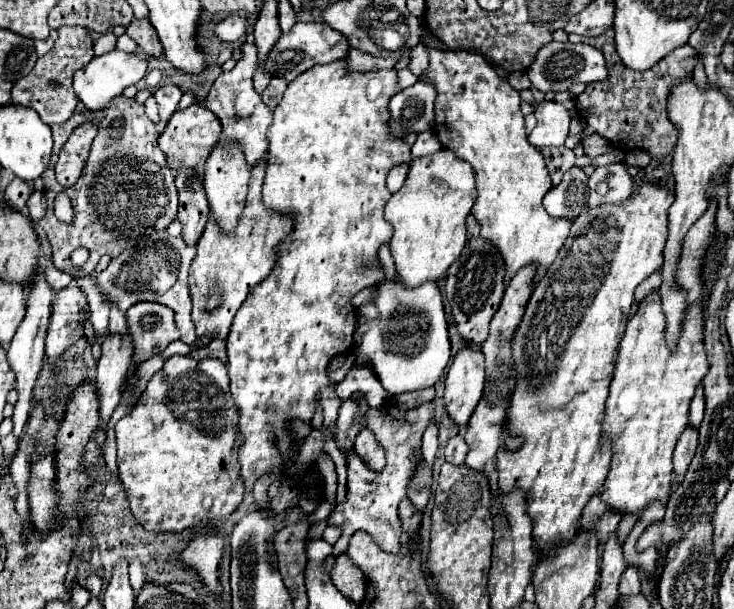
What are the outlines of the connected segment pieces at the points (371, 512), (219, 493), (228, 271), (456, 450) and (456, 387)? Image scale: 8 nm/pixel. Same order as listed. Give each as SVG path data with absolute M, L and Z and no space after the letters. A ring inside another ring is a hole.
M425 402L417 408L399 408L397 404L383 404L381 408L367 408L367 412L361 418L363 428L369 428L377 442L385 448L387 462L383 470L375 472L367 466L367 462L355 452L355 448L347 448L347 492L349 498L345 504L339 504L335 512L327 518L329 524L341 528L341 536L351 538L353 532L365 530L381 550L401 554L401 518L399 518L399 502L407 498L409 484L421 466L421 436L429 422L435 416L435 404Z
M179 354L171 356L169 360L165 360L163 368L151 376L151 380L147 382L145 392L141 394L141 398L133 406L133 410L129 414L125 414L115 424L115 432L117 432L117 466L119 466L119 476L121 476L123 488L127 492L127 500L129 500L133 516L147 530L151 530L151 532L181 532L181 530L193 528L199 522L223 520L241 504L245 488L243 488L243 480L239 476L239 466L237 466L237 408L233 406L233 400L231 400L231 394L229 394L229 376L227 376L225 362L221 362L217 358L193 360L189 356L179 356Z
M255 164L251 172L245 212L243 218L239 218L239 228L231 236L223 236L223 232L215 228L215 220L209 220L203 236L197 242L197 256L191 262L189 284L193 296L193 322L199 338L211 336L213 340L223 340L223 342L227 340L233 316L237 314L239 306L245 302L251 288L257 286L261 280L265 280L267 274L273 270L277 258L277 246L283 240L287 240L287 236L293 230L289 216L279 216L263 208L261 202L263 176L265 176L265 164ZM215 286L219 288L221 304L213 310L207 310L207 300L211 298Z
M461 434L453 436L445 448L445 460L453 464L461 464L465 460L465 454L467 454L467 442L463 440Z
M465 346L457 352L445 380L445 410L463 430L483 394L485 364L483 354Z

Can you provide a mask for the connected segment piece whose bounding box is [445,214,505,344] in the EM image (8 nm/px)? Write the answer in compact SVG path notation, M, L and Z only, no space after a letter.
M473 214L467 216L467 230L467 248L463 250L463 256L459 256L459 260L455 260L455 264L449 268L445 292L459 334L465 340L481 344L487 338L489 322L497 312L505 292L503 260L499 260L499 252L495 252L495 248L491 248L491 244L479 236L479 224Z

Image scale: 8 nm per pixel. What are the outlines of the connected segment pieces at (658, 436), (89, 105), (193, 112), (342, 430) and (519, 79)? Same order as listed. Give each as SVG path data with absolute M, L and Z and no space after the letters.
M659 292L649 294L643 302L639 312L629 320L625 336L619 344L619 358L615 366L615 374L609 388L605 420L603 420L603 440L609 442L613 452L609 474L603 484L601 500L617 510L621 516L641 516L649 502L669 500L671 490L671 474L673 474L673 450L687 428L689 416L689 402L693 398L695 388L699 386L701 378L707 374L707 358L703 348L703 312L701 308L691 308L687 312L687 324L683 324L683 336L679 338L679 350L671 352L663 340L663 312L659 304Z
M111 50L103 56L93 58L85 68L81 68L79 72L75 72L73 76L73 88L77 98L85 104L87 110L95 112L95 110L103 110L109 106L109 102L117 96L123 94L123 90L127 86L137 84L147 72L147 60L135 56L135 54L127 54L127 52L119 52L119 50Z
M193 104L187 110L177 110L173 114L171 122L165 126L165 132L159 136L159 148L165 152L167 164L173 172L179 172L181 168L195 170L207 160L211 150L217 146L219 138L221 138L219 118L209 108Z
M347 398L343 400L341 408L339 408L339 418L337 418L337 446L343 448L347 444L347 430L355 424L355 416L359 412L359 402L355 398Z
M512 72L509 75L509 78L507 78L507 81L511 87L518 92L529 89L531 87L531 82L526 72Z

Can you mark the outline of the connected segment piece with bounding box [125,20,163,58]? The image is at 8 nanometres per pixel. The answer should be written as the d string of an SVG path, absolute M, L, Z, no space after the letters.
M133 20L129 26L127 26L127 36L131 36L137 46L151 58L159 58L163 54L163 48L161 48L161 42L157 38L157 32L155 28L151 26L149 20Z

